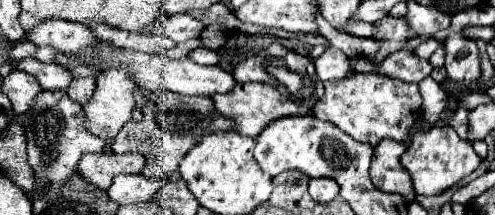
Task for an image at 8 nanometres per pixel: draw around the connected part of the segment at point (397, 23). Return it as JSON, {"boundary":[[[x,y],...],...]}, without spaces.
{"boundary":[[[384,16],[382,20],[376,22],[376,34],[372,36],[378,42],[384,40],[398,40],[398,42],[406,42],[410,38],[414,38],[414,34],[408,28],[406,18],[394,18],[394,16]]]}

